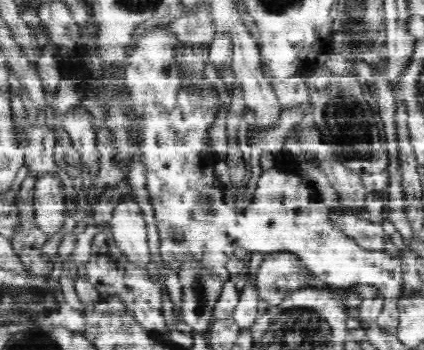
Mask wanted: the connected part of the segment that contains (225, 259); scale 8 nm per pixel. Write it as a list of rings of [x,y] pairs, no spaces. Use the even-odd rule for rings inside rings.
[[[150,26],[150,28],[144,28],[144,30],[136,36],[136,40],[134,40],[134,44],[132,44],[132,50],[130,50],[128,68],[126,68],[126,82],[128,82],[128,88],[130,88],[132,108],[134,108],[134,110],[132,110],[132,112],[134,112],[133,126],[138,134],[137,148],[139,149],[139,161],[143,168],[145,168],[145,187],[148,191],[150,205],[151,208],[154,209],[154,215],[157,221],[160,236],[158,250],[160,251],[160,256],[162,257],[165,268],[178,276],[187,266],[192,266],[193,264],[193,266],[198,266],[198,269],[210,273],[212,279],[218,279],[222,281],[222,283],[226,283],[232,279],[232,275],[226,264],[229,262],[229,258],[232,258],[234,252],[236,252],[236,248],[244,248],[251,254],[256,252],[261,254],[280,253],[280,250],[284,250],[286,253],[297,255],[317,278],[320,278],[330,286],[348,289],[354,286],[354,284],[372,284],[378,291],[384,293],[384,297],[397,298],[400,290],[402,290],[401,257],[389,255],[383,250],[361,248],[352,238],[349,238],[346,234],[332,227],[330,221],[328,221],[326,208],[324,208],[322,204],[318,204],[318,202],[312,200],[314,196],[312,196],[312,192],[310,192],[310,188],[308,188],[308,186],[310,186],[309,180],[299,172],[284,170],[275,164],[270,169],[262,172],[259,176],[252,201],[250,203],[243,203],[246,204],[245,210],[237,212],[234,206],[230,206],[230,204],[226,202],[226,198],[224,198],[224,183],[220,182],[218,172],[216,172],[216,164],[220,162],[220,156],[214,152],[214,148],[212,148],[212,136],[210,136],[210,128],[216,126],[214,120],[216,120],[216,116],[220,114],[224,102],[222,102],[220,92],[216,90],[216,86],[206,78],[206,74],[204,74],[204,72],[202,72],[202,74],[196,74],[196,70],[190,68],[190,64],[186,62],[186,50],[188,50],[188,44],[182,42],[174,32],[168,32],[168,28],[162,28],[162,26]],[[194,110],[198,110],[200,116],[202,116],[202,118],[208,118],[208,120],[198,120],[198,118],[194,118],[194,114],[192,114]],[[242,212],[264,212],[264,220],[244,220],[244,214],[242,214]],[[171,228],[179,229],[182,232],[182,238],[171,238],[171,236],[169,236]]]

